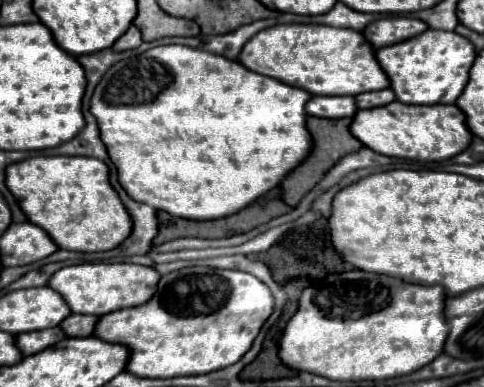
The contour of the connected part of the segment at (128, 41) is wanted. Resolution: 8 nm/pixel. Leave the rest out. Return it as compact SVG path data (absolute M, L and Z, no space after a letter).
M130 26L128 30L126 30L126 34L122 34L122 38L118 38L116 42L114 42L114 50L128 50L128 48L136 48L136 46L140 46L142 44L142 38L140 38L140 30L136 28L136 26Z

